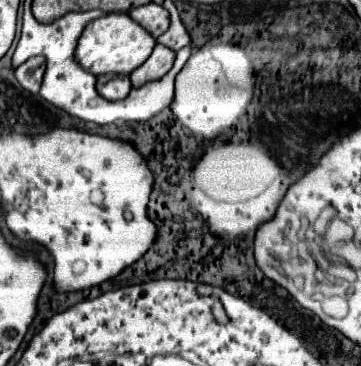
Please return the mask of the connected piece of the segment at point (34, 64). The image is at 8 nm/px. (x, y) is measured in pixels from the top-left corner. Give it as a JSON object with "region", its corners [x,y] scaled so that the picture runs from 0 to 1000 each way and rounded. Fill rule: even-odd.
{"region":[[[116,153],[83,158],[78,169],[66,169],[61,180],[44,186],[44,219],[55,224],[55,235],[66,246],[78,246],[83,257],[105,257],[111,230],[116,230],[116,202],[127,191],[127,169]]]}

